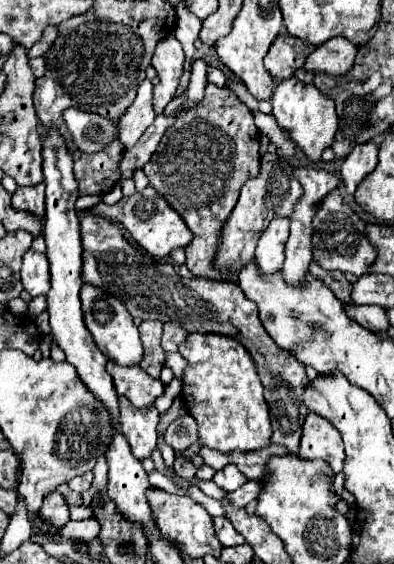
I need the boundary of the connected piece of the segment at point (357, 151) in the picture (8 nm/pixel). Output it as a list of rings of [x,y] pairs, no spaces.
[[[366,142],[362,146],[356,146],[346,160],[342,162],[342,182],[346,186],[348,196],[354,196],[358,184],[376,168],[378,164],[378,150],[374,142]]]

